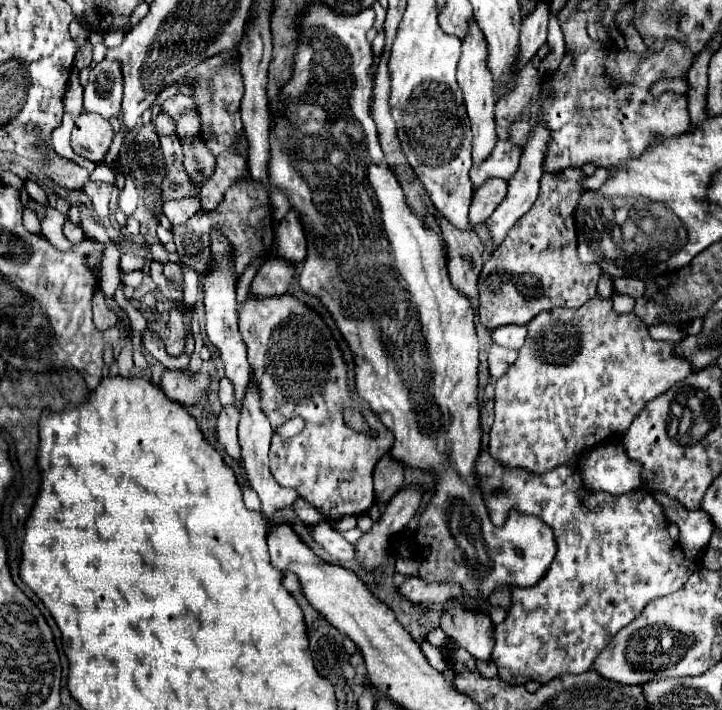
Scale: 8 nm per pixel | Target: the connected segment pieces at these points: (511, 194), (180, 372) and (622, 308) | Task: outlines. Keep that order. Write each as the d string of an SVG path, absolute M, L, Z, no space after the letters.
M536 123L528 135L528 143L522 149L522 161L520 161L520 169L518 173L508 181L508 195L506 199L500 203L500 207L492 213L492 217L486 221L488 227L492 227L492 237L496 239L496 245L502 243L504 235L510 231L510 227L534 205L538 193L540 193L540 179L544 175L544 159L546 159L546 151L548 145L552 141L552 131L548 129L546 123Z
M164 369L158 387L162 389L162 393L168 399L190 407L190 405L196 405L200 401L200 397L206 397L210 393L210 375L208 373L192 373L190 369Z
M614 293L614 295L612 295L612 307L614 307L614 311L618 311L618 313L630 313L630 311L634 309L634 299L628 297L628 295Z

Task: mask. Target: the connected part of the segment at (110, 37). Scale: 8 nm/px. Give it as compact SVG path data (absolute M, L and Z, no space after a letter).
M108 29L108 31L104 31L104 45L106 47L116 47L116 45L122 43L124 37L126 37L124 29Z

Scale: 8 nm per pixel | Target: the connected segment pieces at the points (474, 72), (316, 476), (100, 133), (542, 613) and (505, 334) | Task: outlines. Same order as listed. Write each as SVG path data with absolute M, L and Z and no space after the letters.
M472 23L472 31L468 33L468 39L462 41L462 57L458 63L458 85L464 93L464 105L470 117L472 125L472 163L480 165L488 159L492 153L498 137L494 131L494 105L496 105L496 89L490 77L490 71L486 67L486 41L480 35L480 29L476 23Z
M248 293L244 305L238 309L238 325L242 339L248 347L248 363L260 385L262 409L268 415L272 427L276 429L296 415L306 421L304 431L290 439L282 439L278 433L272 435L270 471L274 479L284 487L294 487L296 491L300 491L302 499L316 505L326 515L326 519L366 513L376 501L372 487L372 469L376 461L394 445L394 435L368 407L362 407L360 411L364 413L368 425L378 431L376 439L372 439L370 433L354 431L344 423L342 409L354 405L348 389L348 367L338 347L338 341L334 339L324 319L318 315L316 309L298 301L294 295L254 297Z
M82 113L72 129L72 147L78 155L100 163L110 151L114 129L96 113Z
M480 451L476 459L476 483L484 495L488 515L494 525L504 525L510 511L520 511L526 515L540 517L552 531L556 539L556 557L544 579L532 587L512 587L512 605L504 623L496 625L496 645L492 651L492 661L498 667L498 675L512 683L514 679L528 677L548 683L562 673L584 673L592 667L600 651L612 641L612 637L632 623L642 609L656 597L670 595L678 591L688 577L702 569L702 561L692 561L684 555L682 547L668 535L668 517L664 509L652 499L644 489L630 491L624 495L612 493L590 493L582 485L580 467L576 463L558 465L544 475L532 475L522 467L506 467L488 451Z
M504 325L504 327L494 329L492 341L498 343L498 345L502 345L502 347L518 351L524 345L526 335L528 335L526 325Z

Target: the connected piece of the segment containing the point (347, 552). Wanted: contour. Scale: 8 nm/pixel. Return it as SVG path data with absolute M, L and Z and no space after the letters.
M328 523L314 525L312 537L336 559L336 561L352 561L356 557L356 547L348 543L340 533L336 533Z

